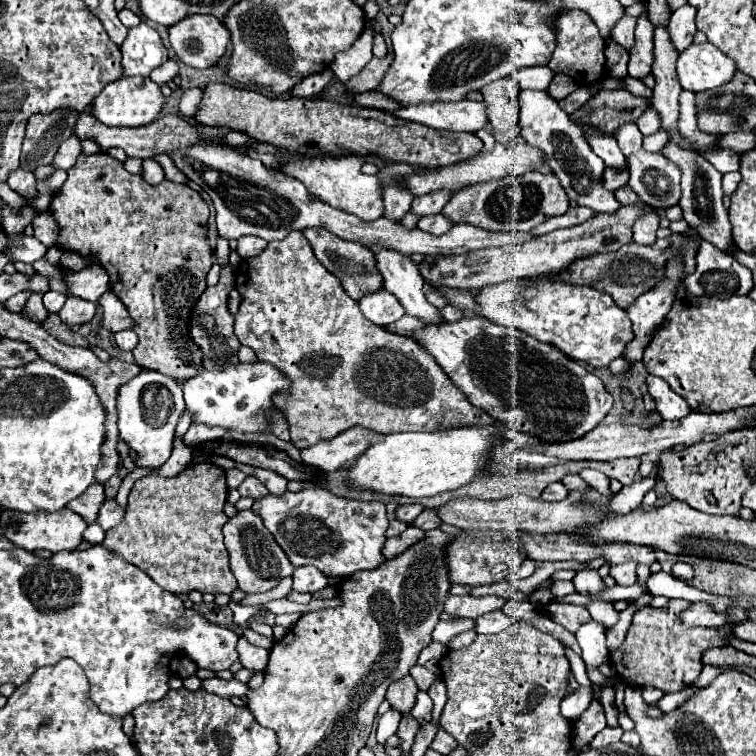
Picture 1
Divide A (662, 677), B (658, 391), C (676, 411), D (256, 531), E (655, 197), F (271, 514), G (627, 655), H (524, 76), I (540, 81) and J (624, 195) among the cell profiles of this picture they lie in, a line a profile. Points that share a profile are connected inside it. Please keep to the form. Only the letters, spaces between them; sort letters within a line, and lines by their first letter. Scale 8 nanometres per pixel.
A G
B C
D
E
F
H I
J

